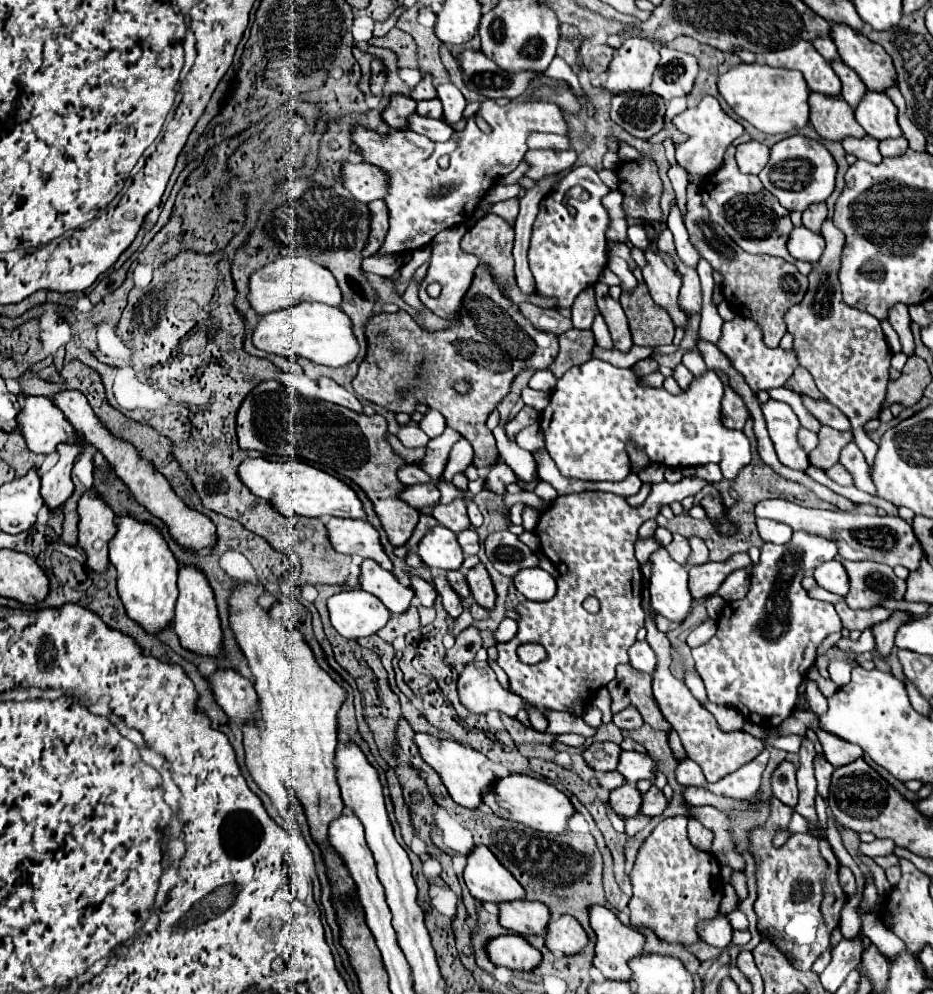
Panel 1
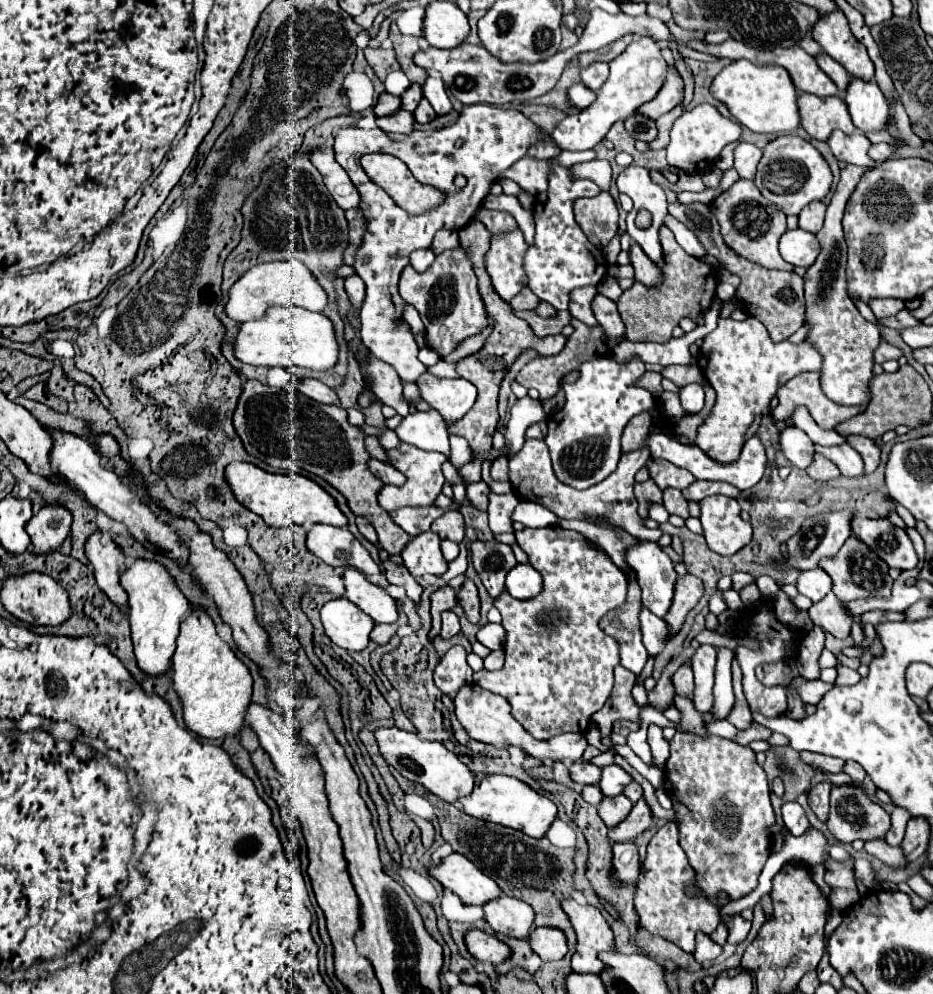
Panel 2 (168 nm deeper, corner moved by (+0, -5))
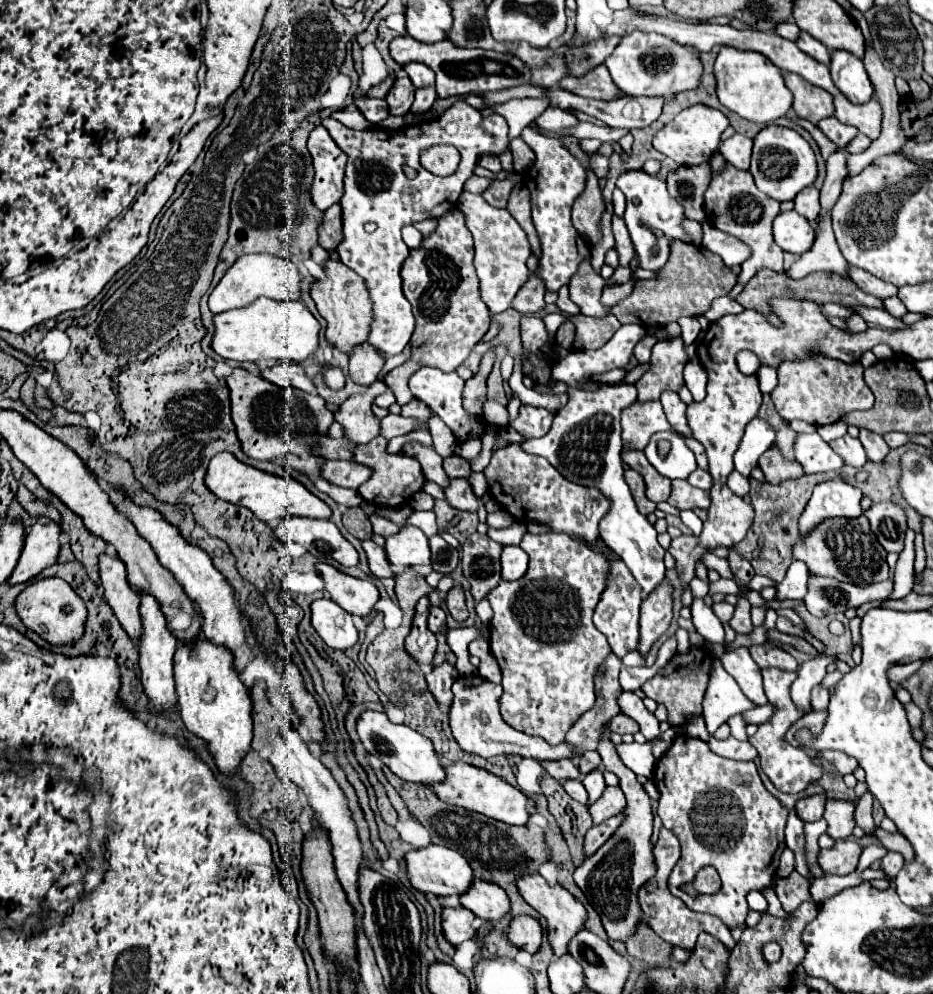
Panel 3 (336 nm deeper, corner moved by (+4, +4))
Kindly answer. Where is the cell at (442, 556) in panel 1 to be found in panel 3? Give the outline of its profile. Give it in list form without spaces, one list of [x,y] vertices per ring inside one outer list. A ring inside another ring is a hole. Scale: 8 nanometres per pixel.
[[[404,525],[398,535],[386,539],[386,555],[392,565],[416,567],[416,565],[432,565],[428,537],[422,529],[414,525]]]

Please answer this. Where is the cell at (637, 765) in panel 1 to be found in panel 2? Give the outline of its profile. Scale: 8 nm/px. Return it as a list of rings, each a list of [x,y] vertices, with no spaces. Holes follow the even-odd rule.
[[[612,764],[612,766],[606,766],[606,768],[602,770],[602,778],[600,778],[598,786],[600,786],[600,790],[602,790],[602,796],[618,796],[618,794],[622,794],[624,786],[626,786],[630,780],[632,780],[632,778],[630,778],[620,766]]]

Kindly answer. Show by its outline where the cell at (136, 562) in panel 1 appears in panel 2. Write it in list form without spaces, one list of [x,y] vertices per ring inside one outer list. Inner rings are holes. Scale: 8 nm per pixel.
[[[136,560],[128,570],[120,574],[120,582],[128,594],[130,628],[138,668],[150,676],[162,676],[170,668],[170,658],[174,654],[180,628],[180,616],[188,610],[188,600],[178,590],[166,568],[156,562]]]

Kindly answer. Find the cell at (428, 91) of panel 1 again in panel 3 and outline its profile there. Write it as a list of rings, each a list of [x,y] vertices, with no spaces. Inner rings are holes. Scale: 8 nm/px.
[[[400,77],[396,79],[394,87],[390,89],[386,101],[388,101],[388,107],[390,107],[390,113],[392,115],[406,115],[410,111],[410,105],[414,101],[414,85],[408,77]]]

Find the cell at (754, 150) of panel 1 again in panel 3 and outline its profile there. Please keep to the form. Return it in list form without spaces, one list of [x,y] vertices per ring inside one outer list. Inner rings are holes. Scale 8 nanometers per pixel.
[[[736,133],[734,137],[720,143],[720,153],[736,169],[748,169],[750,167],[750,155],[752,155],[752,139]]]

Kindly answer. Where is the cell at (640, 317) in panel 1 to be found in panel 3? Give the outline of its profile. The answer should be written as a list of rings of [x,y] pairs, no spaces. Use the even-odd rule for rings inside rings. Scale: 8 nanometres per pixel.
[[[672,241],[670,257],[662,269],[656,271],[654,279],[636,281],[634,289],[620,303],[610,307],[620,323],[640,323],[646,329],[658,329],[676,321],[682,315],[698,317],[704,315],[716,297],[728,295],[736,285],[736,275],[722,263],[718,255],[712,255],[704,247],[696,247],[684,241]]]

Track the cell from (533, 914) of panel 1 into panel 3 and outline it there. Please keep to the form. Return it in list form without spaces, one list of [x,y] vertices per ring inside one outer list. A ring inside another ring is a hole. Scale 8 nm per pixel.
[[[474,879],[472,887],[460,899],[462,907],[470,909],[476,917],[494,921],[510,913],[510,897],[496,883]]]

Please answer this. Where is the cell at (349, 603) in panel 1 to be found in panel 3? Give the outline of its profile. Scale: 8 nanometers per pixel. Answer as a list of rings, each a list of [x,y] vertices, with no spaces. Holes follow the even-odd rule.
[[[322,597],[312,603],[312,627],[332,649],[346,651],[358,641],[354,617],[330,597]]]

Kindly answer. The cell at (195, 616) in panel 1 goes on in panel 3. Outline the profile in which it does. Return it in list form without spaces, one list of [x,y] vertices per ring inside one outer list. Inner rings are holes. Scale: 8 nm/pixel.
[[[198,635],[196,639],[184,643],[178,641],[176,653],[174,653],[174,681],[176,681],[176,695],[178,695],[178,709],[182,715],[182,721],[186,729],[198,737],[202,737],[208,743],[210,753],[216,759],[216,765],[222,771],[236,771],[242,757],[250,749],[252,741],[252,697],[246,685],[240,679],[240,673],[234,667],[234,655],[224,647],[216,645],[204,635]]]

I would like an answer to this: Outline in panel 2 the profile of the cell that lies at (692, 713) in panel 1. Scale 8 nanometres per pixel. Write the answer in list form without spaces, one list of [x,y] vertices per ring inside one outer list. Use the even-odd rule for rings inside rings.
[[[676,732],[670,740],[670,758],[664,764],[664,776],[668,782],[668,792],[676,800],[674,822],[678,824],[680,846],[684,848],[696,872],[696,884],[700,884],[700,888],[704,888],[704,892],[712,896],[712,904],[718,906],[720,922],[728,926],[728,944],[740,944],[750,932],[750,920],[744,920],[740,914],[722,914],[722,904],[718,896],[726,894],[726,898],[734,902],[750,894],[758,886],[762,866],[772,852],[772,836],[768,828],[776,824],[776,816],[770,804],[770,788],[766,774],[758,766],[756,754],[748,746],[738,746],[736,742],[720,736],[700,738],[694,734]],[[680,808],[686,812],[686,816],[680,816]]]

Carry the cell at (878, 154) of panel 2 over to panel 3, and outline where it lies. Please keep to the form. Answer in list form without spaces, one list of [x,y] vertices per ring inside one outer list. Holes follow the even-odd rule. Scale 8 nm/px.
[[[858,133],[856,139],[852,139],[852,143],[846,147],[846,151],[848,151],[848,153],[862,153],[864,149],[868,149],[870,143],[872,143],[872,141],[870,141],[866,135]]]

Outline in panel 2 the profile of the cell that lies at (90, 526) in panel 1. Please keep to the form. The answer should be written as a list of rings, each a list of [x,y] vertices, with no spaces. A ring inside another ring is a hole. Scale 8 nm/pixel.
[[[92,534],[86,542],[86,556],[94,566],[94,576],[98,586],[108,598],[114,600],[118,608],[128,606],[128,596],[120,586],[120,572],[126,568],[126,556],[114,542],[102,542],[102,534]]]

